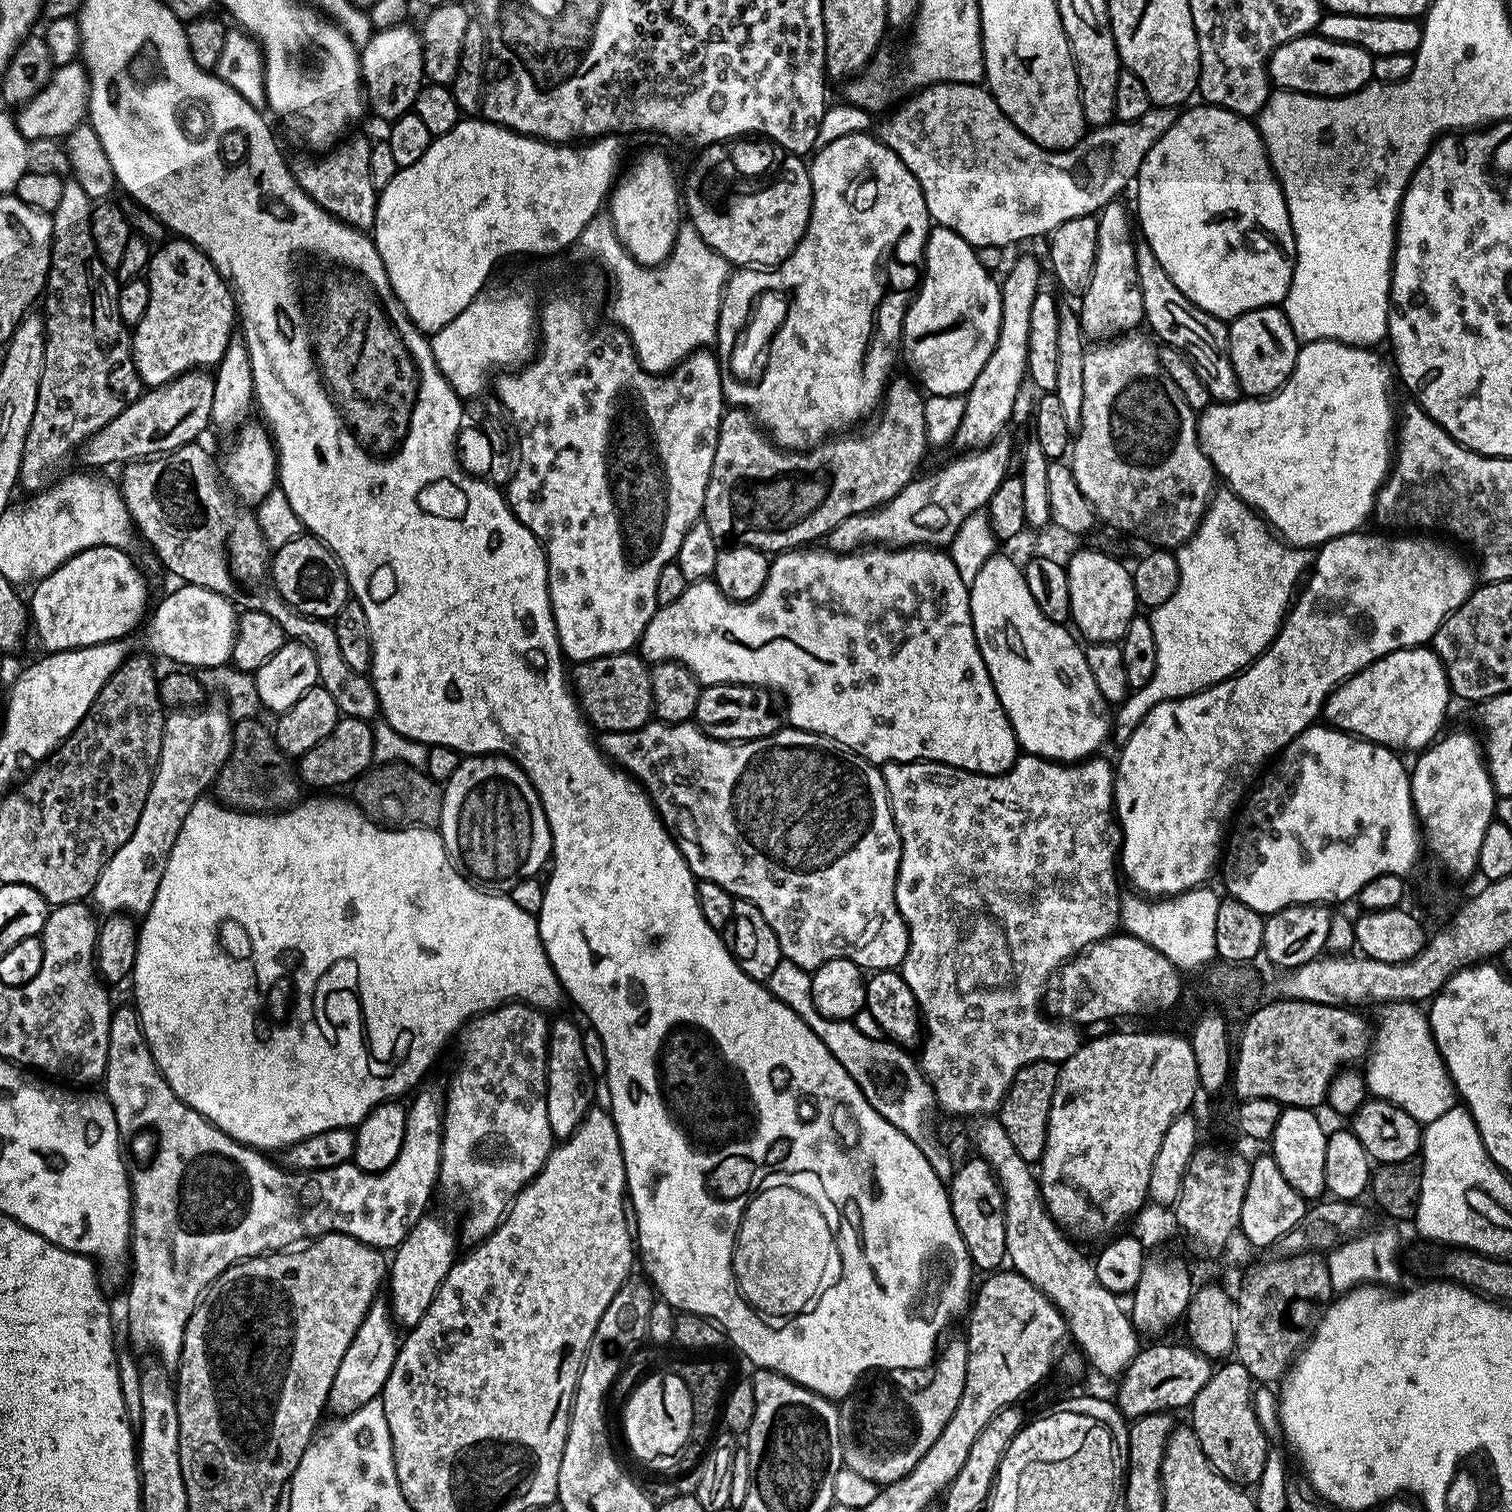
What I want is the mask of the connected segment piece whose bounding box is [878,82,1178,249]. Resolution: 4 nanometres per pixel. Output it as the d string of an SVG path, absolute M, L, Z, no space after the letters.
M941 82L927 85L912 95L916 96L910 97L893 116L888 116L881 122L878 138L887 148L894 150L894 154L898 154L900 161L907 166L910 174L914 174L914 178L922 186L929 217L939 227L954 230L954 234L961 236L967 244L971 244L975 249L982 246L998 246L999 248L1007 249L1008 244L1020 244L1023 240L1034 239L1035 236L1047 237L1055 228L1062 226L1062 222L1070 222L1070 218L1082 218L1083 216L1099 213L1105 204L1109 204L1111 200L1117 199L1121 195L1119 192L1127 184L1129 187L1135 181L1146 154L1150 154L1154 142L1158 142L1158 138L1162 138L1162 134L1166 134L1166 130L1170 130L1170 126L1174 126L1178 115L1177 109L1153 106L1148 108L1146 114L1142 114L1142 118L1138 118L1133 124L1121 124L1119 122L1104 124L1101 128L1092 128L1075 148L1053 150L1038 146L1030 138L1026 138L1026 134L1022 134L1022 130L1018 130L1018 126L1014 126L1014 122L1010 122L1010 118L998 106L998 102L993 98L987 87L980 84L949 84Z

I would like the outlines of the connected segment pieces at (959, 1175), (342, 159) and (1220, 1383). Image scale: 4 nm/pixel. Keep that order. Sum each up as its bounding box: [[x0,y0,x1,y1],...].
[[946,1158,1006,1270],[291,136,379,230],[1190,1362,1270,1486]]

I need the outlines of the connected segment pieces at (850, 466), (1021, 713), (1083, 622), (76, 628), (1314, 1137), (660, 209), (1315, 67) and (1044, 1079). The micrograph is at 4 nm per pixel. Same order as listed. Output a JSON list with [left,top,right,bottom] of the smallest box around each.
[[702,375,930,554],[968,554,1110,762],[1067,550,1138,644],[30,545,149,653],[1270,1107,1329,1202],[606,152,682,268],[1268,34,1372,96],[998,1060,1060,1165]]

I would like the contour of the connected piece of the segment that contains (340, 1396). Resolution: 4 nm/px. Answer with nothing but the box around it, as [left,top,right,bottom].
[328,1302,398,1417]

